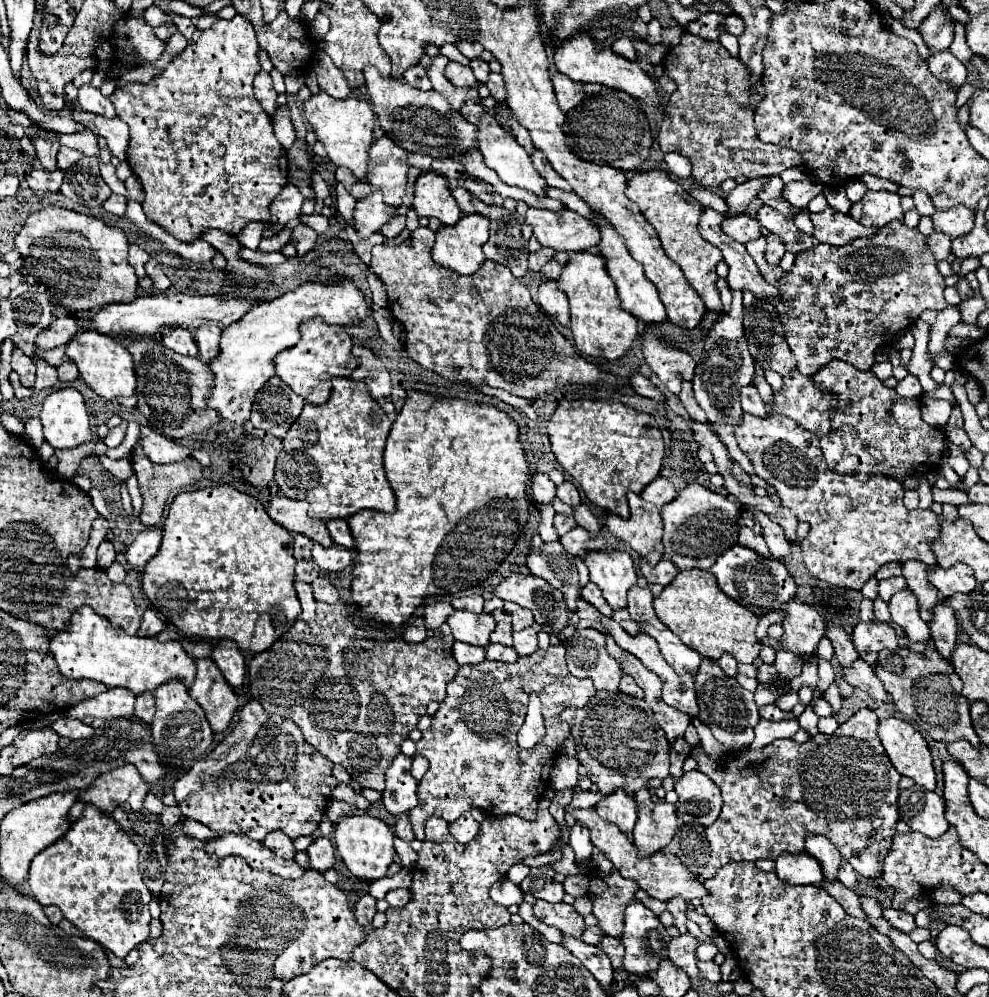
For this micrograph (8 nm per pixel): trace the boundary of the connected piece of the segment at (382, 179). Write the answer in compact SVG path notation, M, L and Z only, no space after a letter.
M388 135L372 143L366 179L370 185L376 185L382 191L388 205L402 205L408 169L406 149L398 147Z

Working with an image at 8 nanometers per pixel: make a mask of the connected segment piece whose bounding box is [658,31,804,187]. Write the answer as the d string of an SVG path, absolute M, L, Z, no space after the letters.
M684 31L680 45L672 47L662 61L664 75L670 77L678 89L670 95L664 121L658 133L658 145L664 153L674 151L692 161L692 177L702 183L704 187L718 187L726 179L736 179L738 175L744 175L748 179L756 179L762 175L780 175L788 167L800 167L804 163L802 151L796 149L784 149L780 145L764 143L760 141L756 129L754 129L754 109L750 107L750 95L752 95L752 71L740 61L740 57L732 57L720 41L706 41L696 35L690 35Z

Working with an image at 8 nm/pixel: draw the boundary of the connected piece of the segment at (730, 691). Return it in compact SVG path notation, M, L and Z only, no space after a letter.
M710 659L702 661L694 681L696 681L696 693L698 693L700 721L712 729L712 735L716 737L716 741L720 741L728 751L746 749L754 739L752 729L760 721L758 707L754 703L754 693L746 691L734 677L726 677L722 669Z

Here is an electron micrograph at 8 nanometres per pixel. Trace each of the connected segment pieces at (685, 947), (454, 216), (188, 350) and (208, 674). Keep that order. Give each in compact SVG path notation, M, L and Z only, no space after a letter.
M684 933L678 939L672 939L668 945L668 953L670 953L670 961L684 969L692 979L702 979L700 971L696 967L696 947L698 947L698 939L692 933Z
M434 171L418 177L412 207L418 217L436 217L444 225L454 225L460 219L460 207L448 189L448 179Z
M178 327L178 329L172 329L172 331L164 333L162 343L164 343L168 349L172 349L172 351L176 351L176 353L180 353L180 355L198 357L198 345L196 345L196 341L194 341L194 337L192 337L192 333L190 333L188 329Z
M196 659L196 679L190 685L190 695L206 711L208 723L214 733L228 729L238 699L212 659Z

